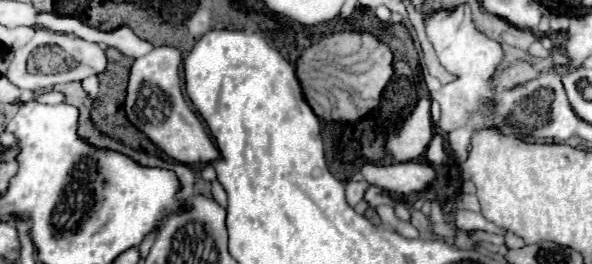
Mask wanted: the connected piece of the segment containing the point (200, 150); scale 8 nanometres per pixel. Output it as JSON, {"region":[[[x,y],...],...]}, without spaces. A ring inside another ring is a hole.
{"region":[[[156,47],[148,55],[136,59],[128,81],[126,115],[168,157],[184,165],[206,165],[218,157],[218,149],[204,131],[204,125],[198,115],[190,109],[188,101],[184,99],[180,67],[182,55],[174,47]]]}

